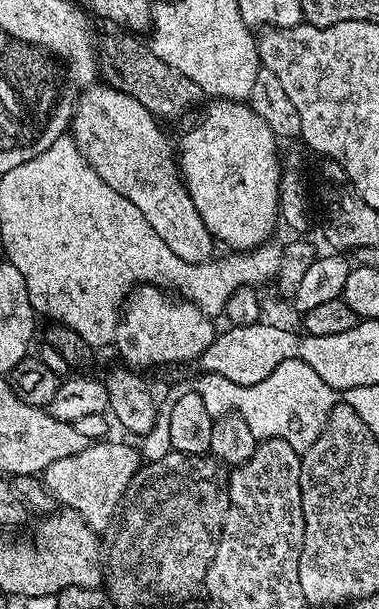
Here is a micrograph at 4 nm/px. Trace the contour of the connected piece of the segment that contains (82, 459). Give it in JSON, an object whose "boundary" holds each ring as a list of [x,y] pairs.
{"boundary":[[[122,442],[97,443],[98,458],[90,459],[86,452],[76,456],[64,456],[64,460],[52,460],[44,471],[44,486],[65,509],[75,510],[86,525],[102,532],[110,525],[122,497],[126,495],[128,484],[138,470],[140,459],[130,446]]]}

